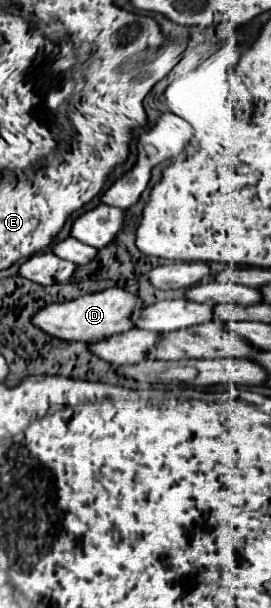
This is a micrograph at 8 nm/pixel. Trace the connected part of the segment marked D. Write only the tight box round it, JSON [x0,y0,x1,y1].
[32,289,140,343]

